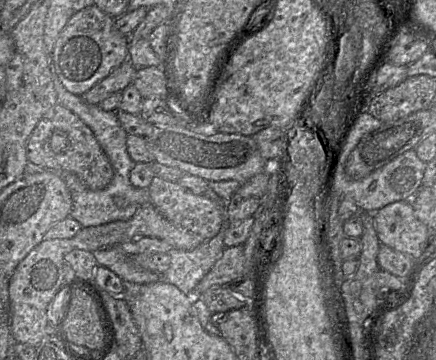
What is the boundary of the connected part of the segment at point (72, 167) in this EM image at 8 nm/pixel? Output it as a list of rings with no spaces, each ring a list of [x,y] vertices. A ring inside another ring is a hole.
[[[59,103],[45,114],[33,130],[28,140],[27,158],[46,170],[75,174],[92,191],[106,188],[114,176],[113,167],[93,131]]]

